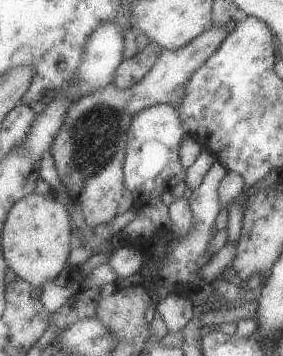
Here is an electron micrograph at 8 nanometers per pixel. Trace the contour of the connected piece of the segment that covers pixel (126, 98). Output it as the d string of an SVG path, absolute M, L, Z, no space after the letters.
M239 17L229 25L211 26L183 49L164 49L157 65L137 85L119 89L116 82L111 82L107 87L89 93L71 105L55 137L52 153L65 187L70 193L80 191L77 201L81 204L89 229L109 223L133 207L134 193L127 189L124 168L130 129L135 117L157 104L179 105L183 97L187 97L187 85L191 77L222 48L226 37L237 27Z

